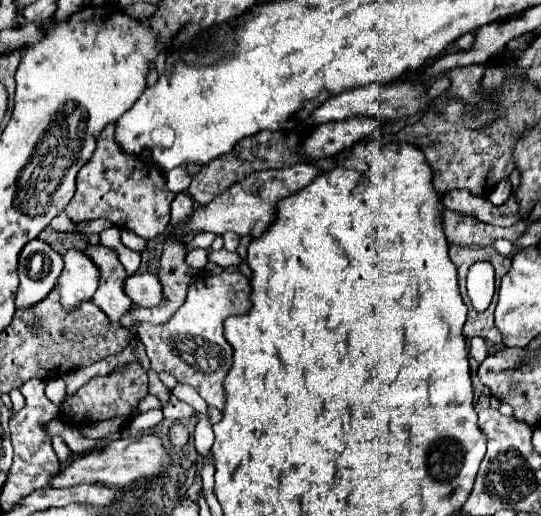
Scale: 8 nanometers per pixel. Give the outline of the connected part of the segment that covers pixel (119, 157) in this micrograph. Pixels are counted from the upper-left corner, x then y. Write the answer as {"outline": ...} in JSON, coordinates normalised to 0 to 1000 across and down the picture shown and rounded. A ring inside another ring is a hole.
{"outline":[[[200,240],[185,260],[170,310],[163,310],[163,318],[144,333],[140,360],[137,388],[122,403],[133,430],[192,422],[270,465],[303,453],[314,430],[314,395],[325,376],[311,368],[307,345],[285,314],[266,314],[255,302],[222,295],[222,283],[211,271],[211,240]]]}

